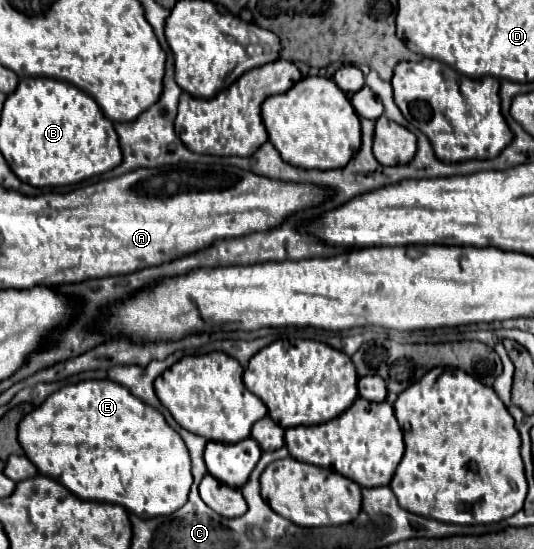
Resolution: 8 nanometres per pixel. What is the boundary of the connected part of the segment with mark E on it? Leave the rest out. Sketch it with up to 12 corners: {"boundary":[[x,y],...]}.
{"boundary":[[111,380],[19,422],[39,474],[139,518],[179,510],[191,458]]}

